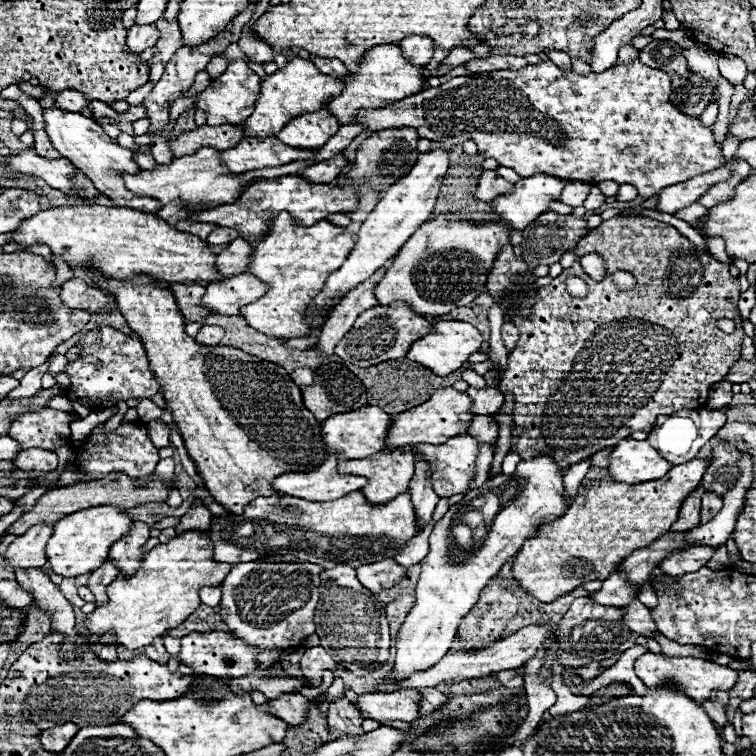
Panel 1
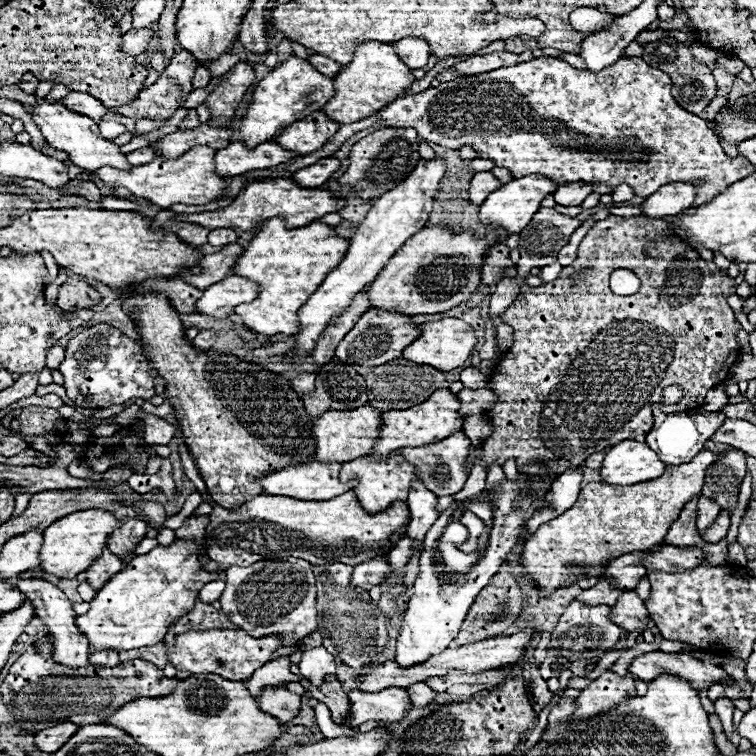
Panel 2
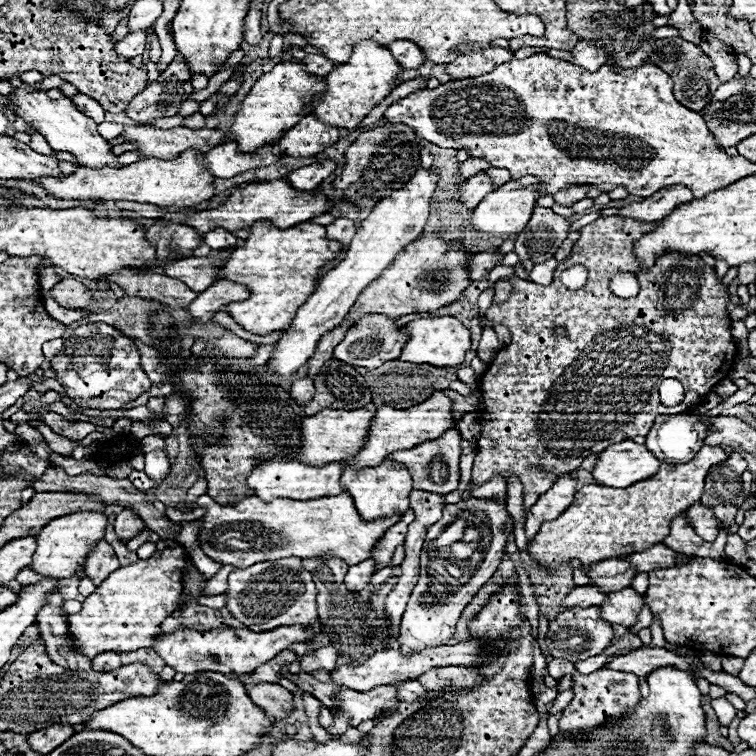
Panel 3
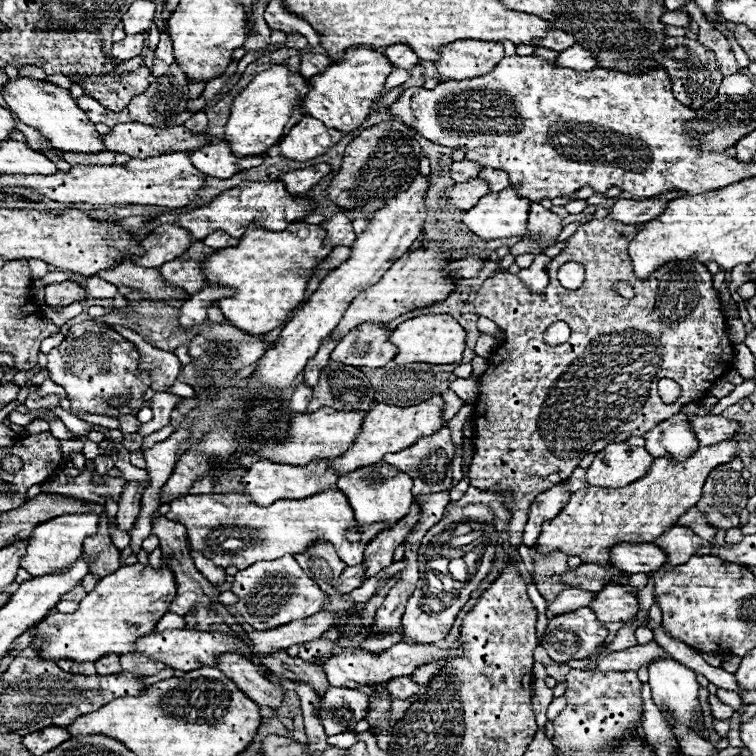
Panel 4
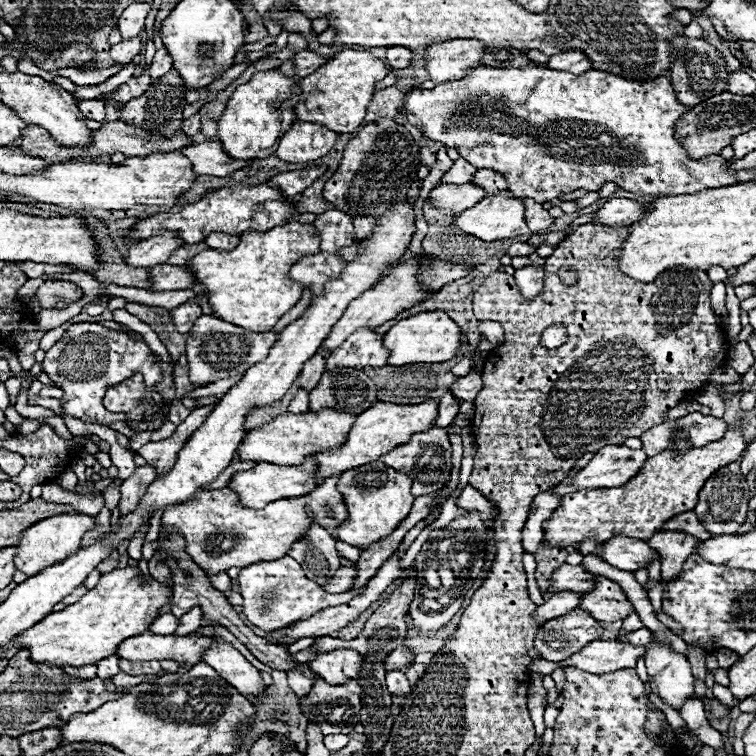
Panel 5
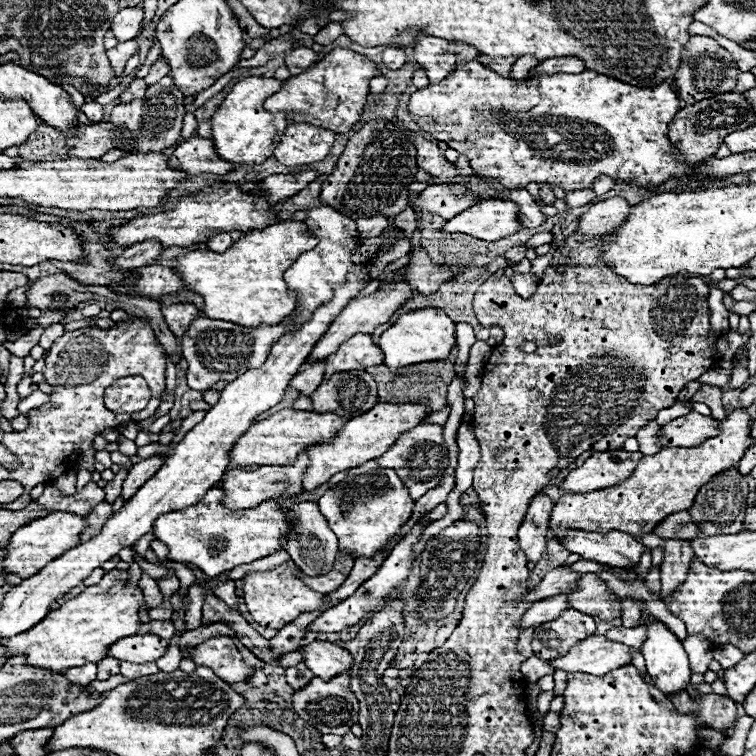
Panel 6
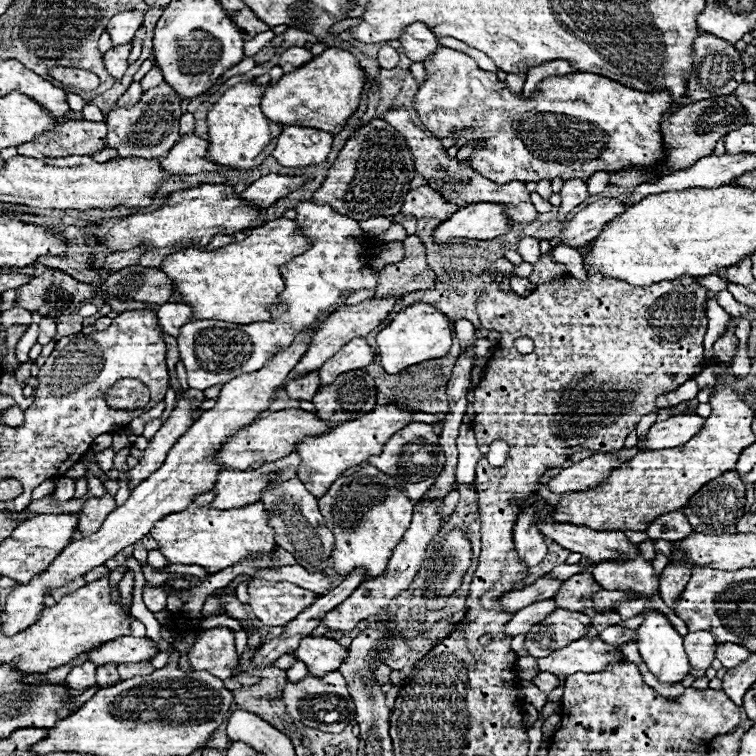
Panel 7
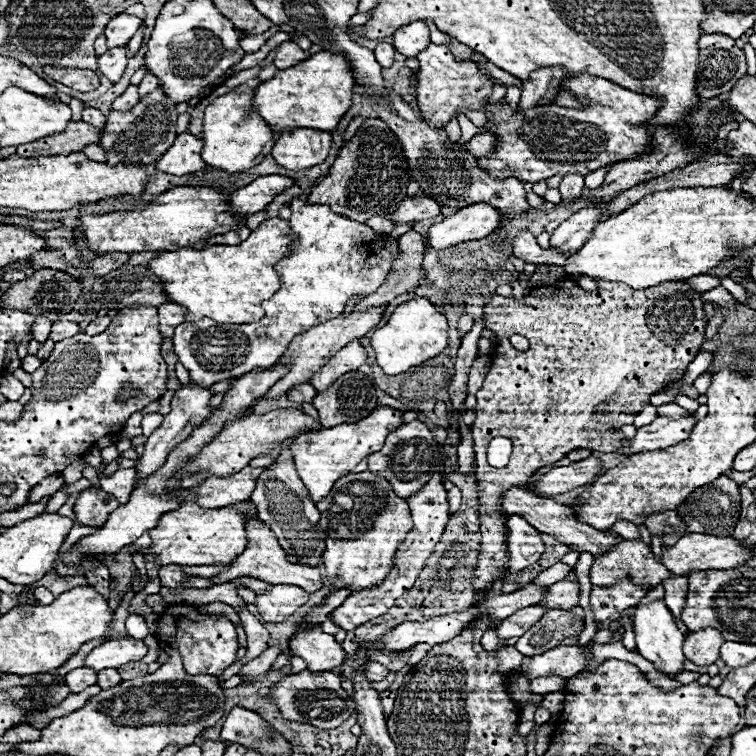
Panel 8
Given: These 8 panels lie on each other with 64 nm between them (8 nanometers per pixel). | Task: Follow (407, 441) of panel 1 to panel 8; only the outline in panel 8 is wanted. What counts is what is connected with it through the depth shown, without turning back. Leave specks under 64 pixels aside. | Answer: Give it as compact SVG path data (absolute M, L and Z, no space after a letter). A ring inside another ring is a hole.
M376 406L376 410L372 410L366 418L354 424L338 424L334 428L324 428L298 436L290 444L290 452L294 456L298 476L306 484L312 502L320 502L322 498L326 498L338 478L346 476L360 460L378 452L382 448L382 442L386 440L386 434L402 426L402 416L404 414L400 410L394 410L390 406Z

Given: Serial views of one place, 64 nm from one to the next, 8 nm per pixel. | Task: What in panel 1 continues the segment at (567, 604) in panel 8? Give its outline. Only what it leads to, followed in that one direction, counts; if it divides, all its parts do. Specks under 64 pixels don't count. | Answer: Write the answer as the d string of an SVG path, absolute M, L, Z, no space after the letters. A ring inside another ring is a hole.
M634 600L634 602L628 604L624 610L626 610L626 616L624 616L622 624L626 624L626 626L628 626L632 632L636 632L638 636L656 638L658 628L656 628L654 620L650 618L650 610L648 610L642 602Z

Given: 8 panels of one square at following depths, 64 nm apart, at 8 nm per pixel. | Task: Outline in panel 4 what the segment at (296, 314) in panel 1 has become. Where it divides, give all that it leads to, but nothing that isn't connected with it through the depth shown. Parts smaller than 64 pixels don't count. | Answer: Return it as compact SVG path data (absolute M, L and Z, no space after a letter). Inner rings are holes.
M294 222L282 232L270 232L250 226L240 244L218 250L204 258L208 284L224 284L236 290L236 298L218 302L222 314L240 330L250 334L266 334L286 324L288 314L304 300L308 280L314 266L328 258L334 246L324 246L324 230L318 224Z

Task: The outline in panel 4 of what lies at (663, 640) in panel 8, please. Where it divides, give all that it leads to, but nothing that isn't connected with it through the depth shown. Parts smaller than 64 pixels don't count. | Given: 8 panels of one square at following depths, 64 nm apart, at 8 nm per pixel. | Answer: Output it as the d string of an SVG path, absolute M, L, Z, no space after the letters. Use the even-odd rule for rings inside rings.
M656 660L648 668L652 700L660 712L674 716L668 722L680 722L686 728L696 728L698 704L698 682L696 674L676 660Z

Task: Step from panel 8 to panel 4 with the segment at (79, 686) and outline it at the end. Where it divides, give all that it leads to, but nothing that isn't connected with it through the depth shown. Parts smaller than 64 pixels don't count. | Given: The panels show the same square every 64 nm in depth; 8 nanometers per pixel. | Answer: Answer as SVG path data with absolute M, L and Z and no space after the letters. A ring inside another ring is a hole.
M62 660L62 662L56 662L56 664L62 670L70 670L74 674L96 674L92 662L66 662L66 660Z

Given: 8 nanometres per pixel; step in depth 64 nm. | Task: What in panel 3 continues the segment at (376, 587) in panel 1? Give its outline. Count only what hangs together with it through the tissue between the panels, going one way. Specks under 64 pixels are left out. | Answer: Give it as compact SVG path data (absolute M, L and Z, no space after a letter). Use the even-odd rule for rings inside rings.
M370 558L366 562L360 562L356 566L350 566L348 574L346 574L346 588L352 590L352 592L358 592L358 590L364 590L368 584L370 584L370 578L372 574L376 574L376 562Z

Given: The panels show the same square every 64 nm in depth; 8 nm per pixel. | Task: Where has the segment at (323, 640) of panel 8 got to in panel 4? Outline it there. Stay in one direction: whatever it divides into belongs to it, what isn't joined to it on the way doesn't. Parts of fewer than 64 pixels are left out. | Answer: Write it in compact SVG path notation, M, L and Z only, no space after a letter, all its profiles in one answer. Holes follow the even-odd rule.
M398 642L390 650L384 650L380 654L370 652L344 652L332 656L328 662L322 664L330 686L346 686L346 688L360 688L366 684L384 684L392 678L400 676L412 676L416 668L430 664L430 660L446 660L446 658L460 658L462 650L458 646L452 648L438 648L438 646L414 646L406 642Z

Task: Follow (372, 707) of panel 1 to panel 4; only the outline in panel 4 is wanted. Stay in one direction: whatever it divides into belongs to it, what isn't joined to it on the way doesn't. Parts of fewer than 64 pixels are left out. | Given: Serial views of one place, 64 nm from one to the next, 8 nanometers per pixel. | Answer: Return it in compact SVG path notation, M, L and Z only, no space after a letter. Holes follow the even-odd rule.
M330 686L320 698L320 722L328 736L342 734L366 718L370 710L370 698L378 698L376 690L362 688L334 688Z

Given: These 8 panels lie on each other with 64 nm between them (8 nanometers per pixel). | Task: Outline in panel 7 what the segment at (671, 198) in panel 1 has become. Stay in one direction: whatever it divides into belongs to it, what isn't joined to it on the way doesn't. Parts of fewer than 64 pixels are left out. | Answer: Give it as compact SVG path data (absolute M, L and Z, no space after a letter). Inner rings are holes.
M602 198L602 200L586 206L562 228L562 232L560 232L562 244L580 248L580 246L592 242L594 236L598 236L602 232L602 226L606 226L606 222L612 222L614 218L618 218L618 214L622 214L622 210L626 210L626 206L624 206L624 202L620 202L616 198Z

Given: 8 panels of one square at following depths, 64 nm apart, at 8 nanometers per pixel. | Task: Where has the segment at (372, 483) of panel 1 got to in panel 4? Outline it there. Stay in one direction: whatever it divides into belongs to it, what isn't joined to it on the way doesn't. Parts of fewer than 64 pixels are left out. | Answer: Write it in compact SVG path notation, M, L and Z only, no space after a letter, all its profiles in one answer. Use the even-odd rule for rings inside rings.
M378 462L374 466L366 466L366 468L358 468L354 472L346 472L338 478L338 488L348 496L348 502L354 510L356 522L358 524L374 524L374 522L386 522L390 528L392 524L396 524L400 518L404 518L414 502L412 496L412 478L394 468L394 466L386 466L386 462Z

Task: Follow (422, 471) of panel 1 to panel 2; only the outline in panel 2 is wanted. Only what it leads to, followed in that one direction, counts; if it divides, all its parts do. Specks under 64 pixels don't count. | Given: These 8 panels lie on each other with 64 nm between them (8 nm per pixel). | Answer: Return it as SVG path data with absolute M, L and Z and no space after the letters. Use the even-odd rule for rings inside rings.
M414 478L410 484L410 494L408 494L408 506L412 514L408 524L408 538L424 540L426 532L438 518L436 504L438 504L438 496L434 492L428 492L420 478Z

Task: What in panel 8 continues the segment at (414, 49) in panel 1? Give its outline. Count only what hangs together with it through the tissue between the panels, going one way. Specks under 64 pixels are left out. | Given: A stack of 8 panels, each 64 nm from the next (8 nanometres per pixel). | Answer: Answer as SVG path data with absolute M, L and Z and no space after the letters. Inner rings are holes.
M380 42L376 46L376 50L374 50L374 54L376 54L378 62L382 64L382 68L390 68L394 64L394 52L396 52L394 46L392 44L386 44L386 42Z

